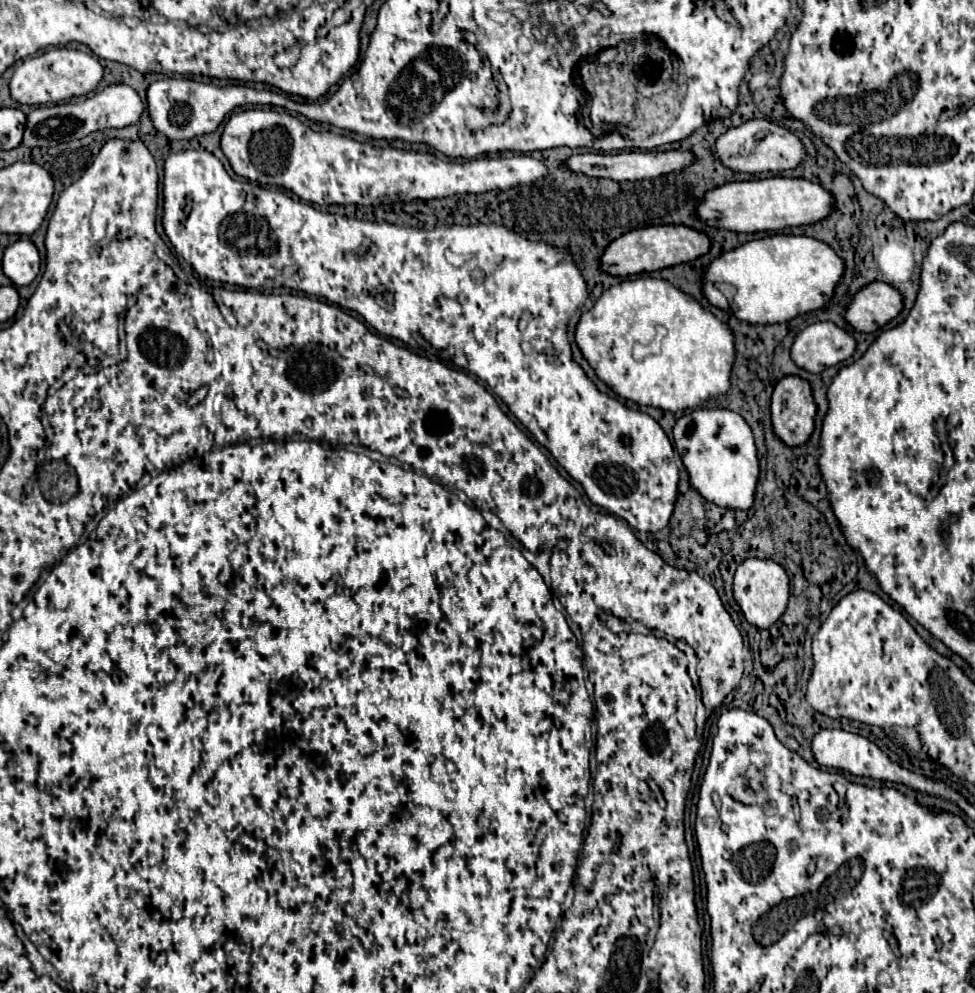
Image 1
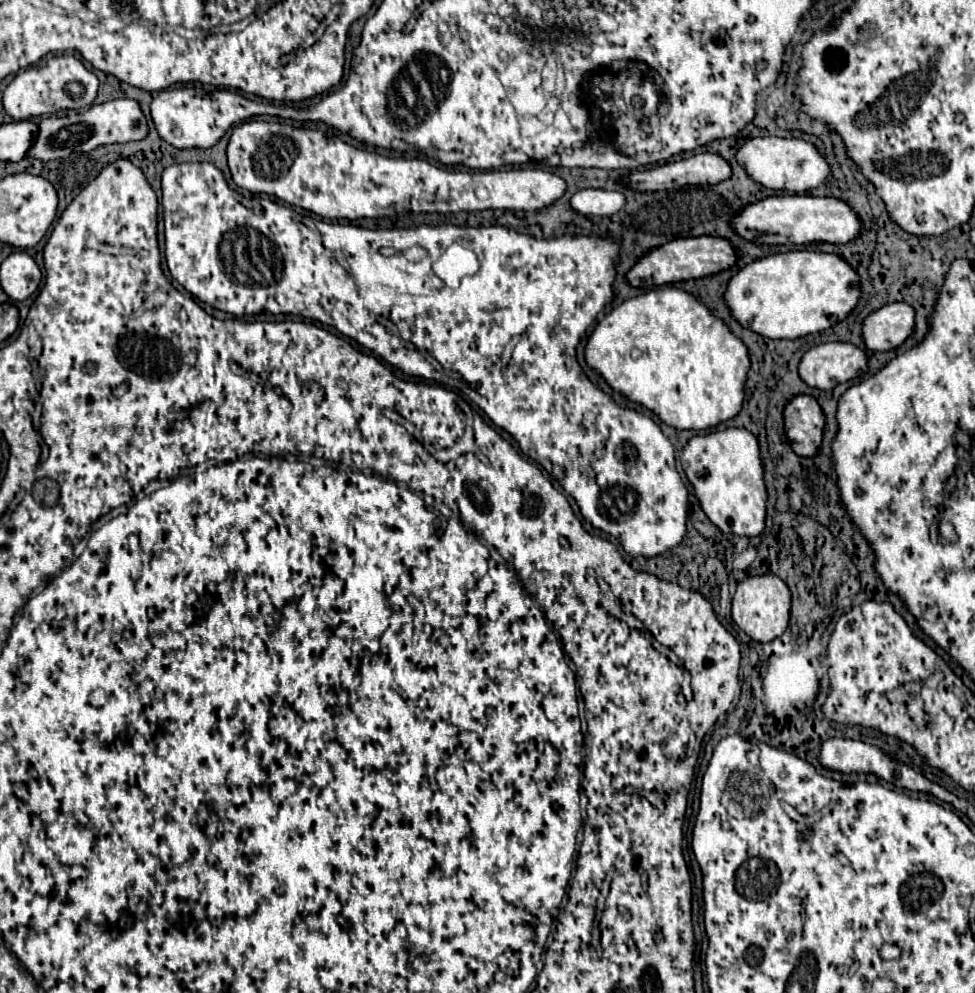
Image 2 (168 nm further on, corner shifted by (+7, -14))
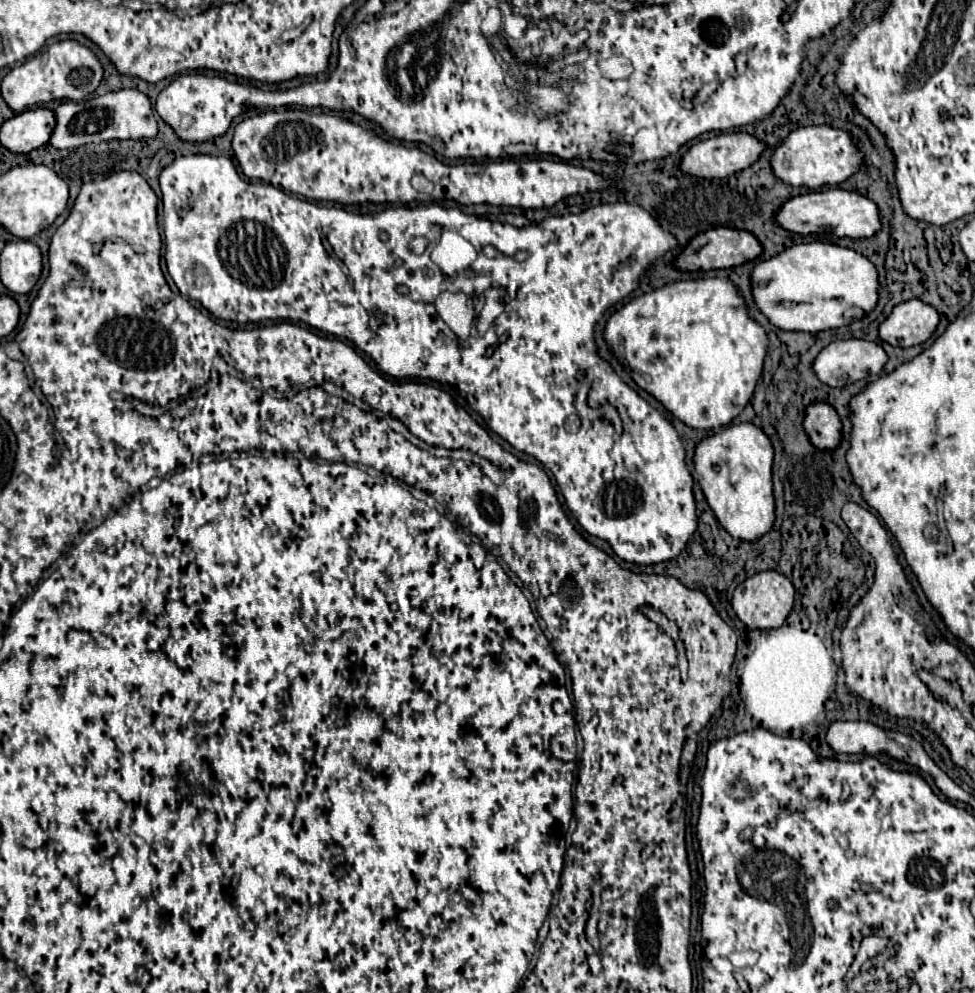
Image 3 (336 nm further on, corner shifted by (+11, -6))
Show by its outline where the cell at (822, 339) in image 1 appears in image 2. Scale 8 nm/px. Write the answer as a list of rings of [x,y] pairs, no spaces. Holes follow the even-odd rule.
[[[821,343],[807,349],[799,361],[799,377],[815,389],[833,389],[867,371],[867,355],[851,343]]]

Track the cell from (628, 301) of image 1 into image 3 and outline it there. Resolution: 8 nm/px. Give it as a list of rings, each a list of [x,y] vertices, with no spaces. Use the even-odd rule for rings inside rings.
[[[697,279],[697,281],[677,281],[677,283],[671,283],[671,285],[665,285],[661,289],[655,289],[651,293],[645,293],[641,297],[635,297],[631,299],[627,305],[623,305],[619,311],[615,311],[609,321],[607,321],[607,327],[605,327],[605,339],[607,343],[611,345],[613,353],[617,355],[623,347],[623,355],[625,355],[625,361],[629,363],[629,369],[633,369],[633,381],[649,391],[655,399],[659,399],[679,421],[683,421],[685,425],[693,427],[693,429],[721,429],[725,425],[729,425],[741,411],[743,407],[749,403],[749,399],[753,397],[753,389],[761,377],[761,371],[763,371],[763,361],[765,361],[765,355],[767,355],[767,347],[769,347],[769,339],[767,339],[767,333],[765,329],[747,313],[747,303],[745,299],[739,295],[739,289],[735,287],[733,281],[729,279]]]

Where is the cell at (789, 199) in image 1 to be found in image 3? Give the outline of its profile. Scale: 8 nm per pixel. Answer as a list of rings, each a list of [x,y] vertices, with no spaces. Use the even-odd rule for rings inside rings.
[[[827,189],[819,193],[807,193],[789,199],[777,213],[777,223],[793,233],[831,233],[837,237],[867,239],[881,231],[881,213],[879,207],[857,191],[845,189]]]

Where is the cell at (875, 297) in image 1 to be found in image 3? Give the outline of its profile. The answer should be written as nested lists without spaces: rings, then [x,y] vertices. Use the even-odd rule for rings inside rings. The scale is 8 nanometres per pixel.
[[[911,299],[893,309],[889,319],[879,327],[879,337],[893,347],[913,347],[925,343],[937,325],[939,311],[921,299]]]

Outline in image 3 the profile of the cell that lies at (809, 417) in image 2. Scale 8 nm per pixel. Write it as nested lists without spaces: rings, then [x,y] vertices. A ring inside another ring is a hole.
[[[813,403],[807,407],[805,415],[805,431],[811,443],[819,449],[837,449],[841,443],[841,419],[837,411],[827,403]]]

